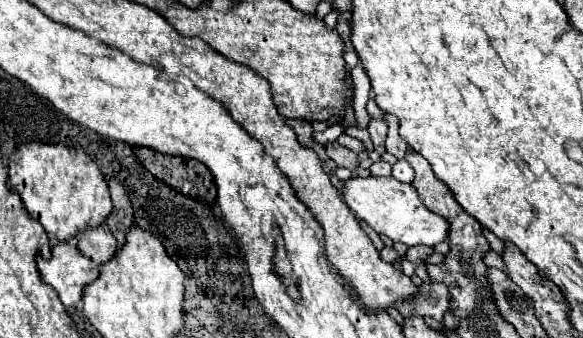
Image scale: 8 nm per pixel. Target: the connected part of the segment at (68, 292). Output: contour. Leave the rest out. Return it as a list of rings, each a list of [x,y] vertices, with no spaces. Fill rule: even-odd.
[[[70,242],[54,244],[52,258],[38,272],[42,274],[42,282],[48,282],[56,290],[66,308],[76,308],[86,284],[94,282],[100,274],[98,264],[84,258]]]

